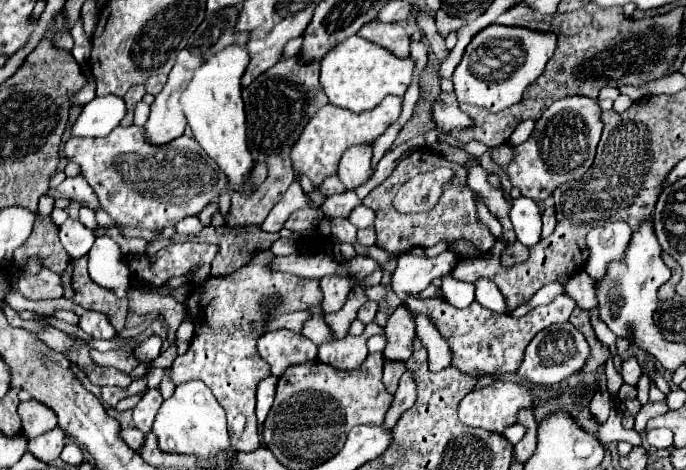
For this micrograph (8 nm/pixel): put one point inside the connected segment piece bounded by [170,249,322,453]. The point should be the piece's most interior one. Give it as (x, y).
(229, 313)

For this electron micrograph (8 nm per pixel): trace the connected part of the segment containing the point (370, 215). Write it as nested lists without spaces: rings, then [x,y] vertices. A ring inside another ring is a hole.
[[[358,205],[356,209],[352,209],[352,213],[348,215],[348,221],[352,225],[356,225],[358,229],[366,229],[370,225],[374,225],[374,211],[364,207],[364,205]]]

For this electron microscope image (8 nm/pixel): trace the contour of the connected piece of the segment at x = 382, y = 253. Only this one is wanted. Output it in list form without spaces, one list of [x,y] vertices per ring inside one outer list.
[[[358,243],[354,244],[354,248],[358,255],[366,256],[374,259],[377,263],[384,264],[389,259],[398,259],[401,254],[398,255],[389,255],[388,252],[374,245],[371,247],[362,247]]]

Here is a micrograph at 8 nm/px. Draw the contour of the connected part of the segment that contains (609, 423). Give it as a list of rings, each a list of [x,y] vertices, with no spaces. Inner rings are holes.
[[[617,395],[610,396],[611,409],[607,421],[602,424],[594,435],[602,443],[603,446],[611,442],[625,441],[633,446],[642,446],[640,435],[634,430],[627,430],[622,427],[623,413],[620,409],[621,401]]]

